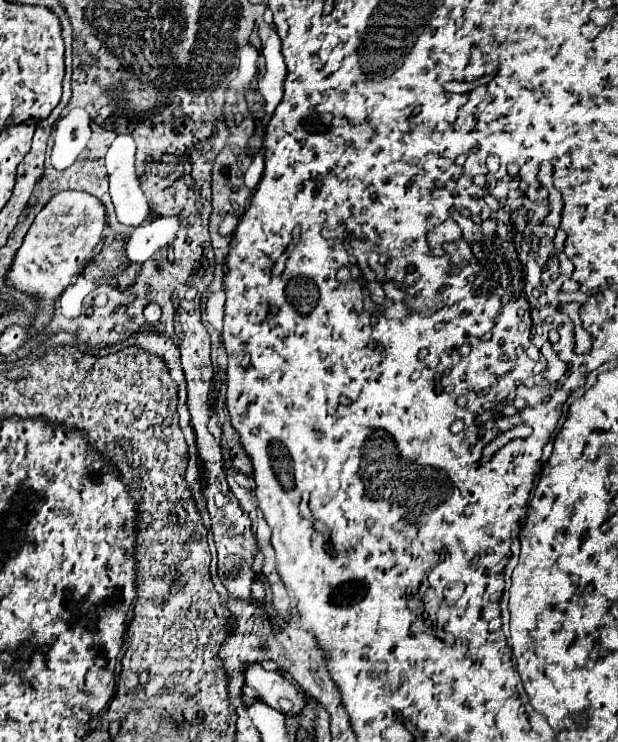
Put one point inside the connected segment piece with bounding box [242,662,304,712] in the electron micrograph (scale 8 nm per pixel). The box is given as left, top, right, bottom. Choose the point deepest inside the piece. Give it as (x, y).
(271, 686)

